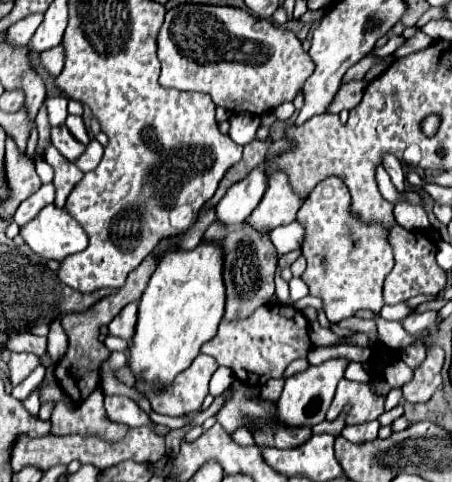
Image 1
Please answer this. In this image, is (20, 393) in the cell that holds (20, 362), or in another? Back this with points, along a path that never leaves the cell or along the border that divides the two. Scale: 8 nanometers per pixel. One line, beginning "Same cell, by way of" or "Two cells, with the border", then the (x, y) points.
Two cells, with the border (13, 388), (17, 387), (17, 385), (19, 385), (27, 377), (29, 377), (29, 375), (34, 371), (34, 369), (37, 366), (40, 365), (40, 363)

